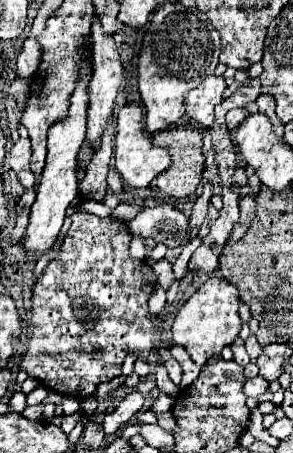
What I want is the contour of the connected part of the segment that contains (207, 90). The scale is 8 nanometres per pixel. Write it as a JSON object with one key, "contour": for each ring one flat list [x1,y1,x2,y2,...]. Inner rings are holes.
{"contour":[[209,76,197,88,193,88,185,98,185,114,201,128,213,124,213,108,223,100,223,90,227,88,223,78]]}

